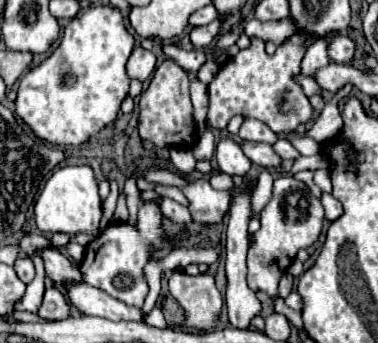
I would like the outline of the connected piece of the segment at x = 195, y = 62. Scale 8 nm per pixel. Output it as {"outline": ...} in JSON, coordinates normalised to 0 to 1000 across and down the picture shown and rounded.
{"outline":[[[437,131],[437,137],[431,137],[431,155],[437,155],[437,166],[442,166],[442,172],[458,172],[458,178],[463,178],[463,184],[474,184],[484,201],[511,207],[511,213],[516,213],[516,207],[542,184],[542,172],[548,172],[542,143],[521,143],[521,149],[484,149],[484,143],[463,137],[463,131]]]}

